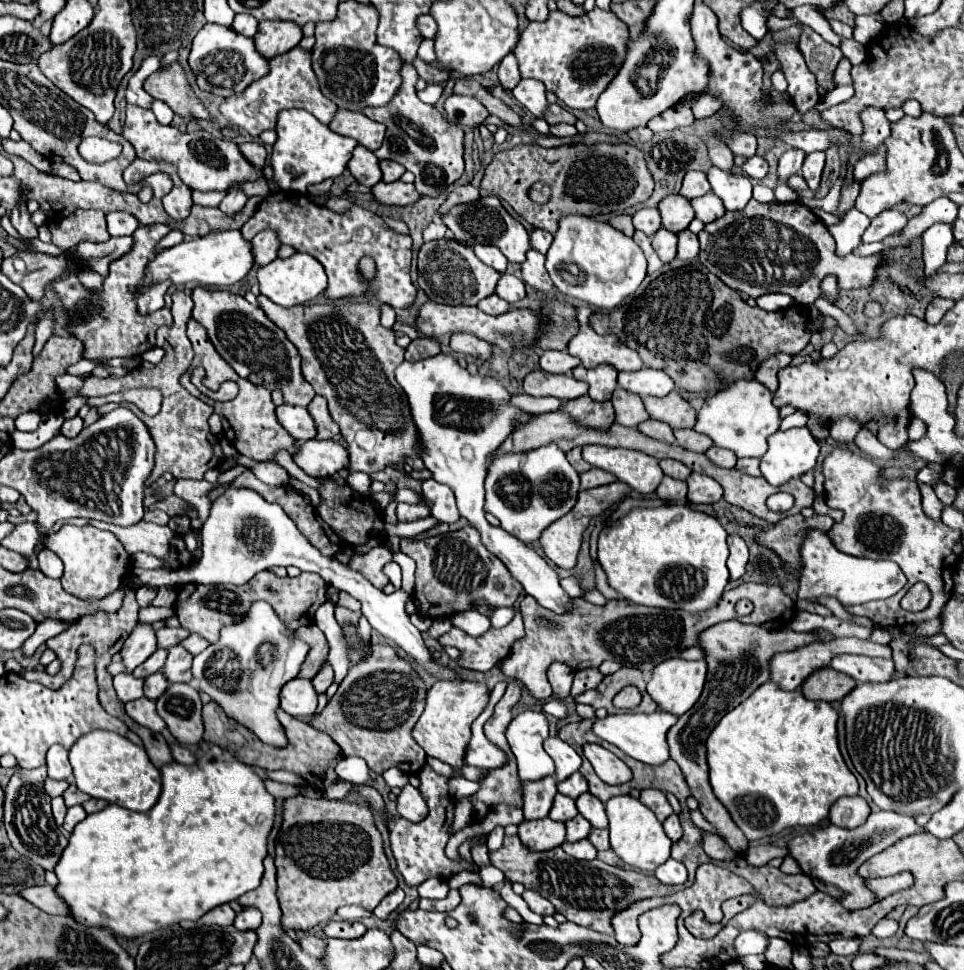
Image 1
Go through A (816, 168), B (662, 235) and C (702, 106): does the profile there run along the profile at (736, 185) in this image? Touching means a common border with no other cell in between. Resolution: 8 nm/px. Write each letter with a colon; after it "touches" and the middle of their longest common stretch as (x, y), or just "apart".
A: apart
B: apart
C: apart

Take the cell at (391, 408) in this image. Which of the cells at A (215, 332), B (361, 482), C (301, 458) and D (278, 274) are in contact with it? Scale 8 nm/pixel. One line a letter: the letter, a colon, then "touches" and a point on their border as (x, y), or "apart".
A: touches (293, 344)
B: touches (358, 471)
C: touches (347, 458)
D: touches (278, 304)

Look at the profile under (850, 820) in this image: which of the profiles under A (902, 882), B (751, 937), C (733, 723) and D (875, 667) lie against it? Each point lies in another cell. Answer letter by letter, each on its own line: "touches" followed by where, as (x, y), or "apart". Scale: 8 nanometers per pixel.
A: apart
B: apart
C: touches (836, 801)
D: apart

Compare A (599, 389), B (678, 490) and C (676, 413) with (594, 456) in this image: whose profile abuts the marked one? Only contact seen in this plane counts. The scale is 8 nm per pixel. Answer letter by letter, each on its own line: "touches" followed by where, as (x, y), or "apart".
A: apart
B: touches (658, 484)
C: apart

